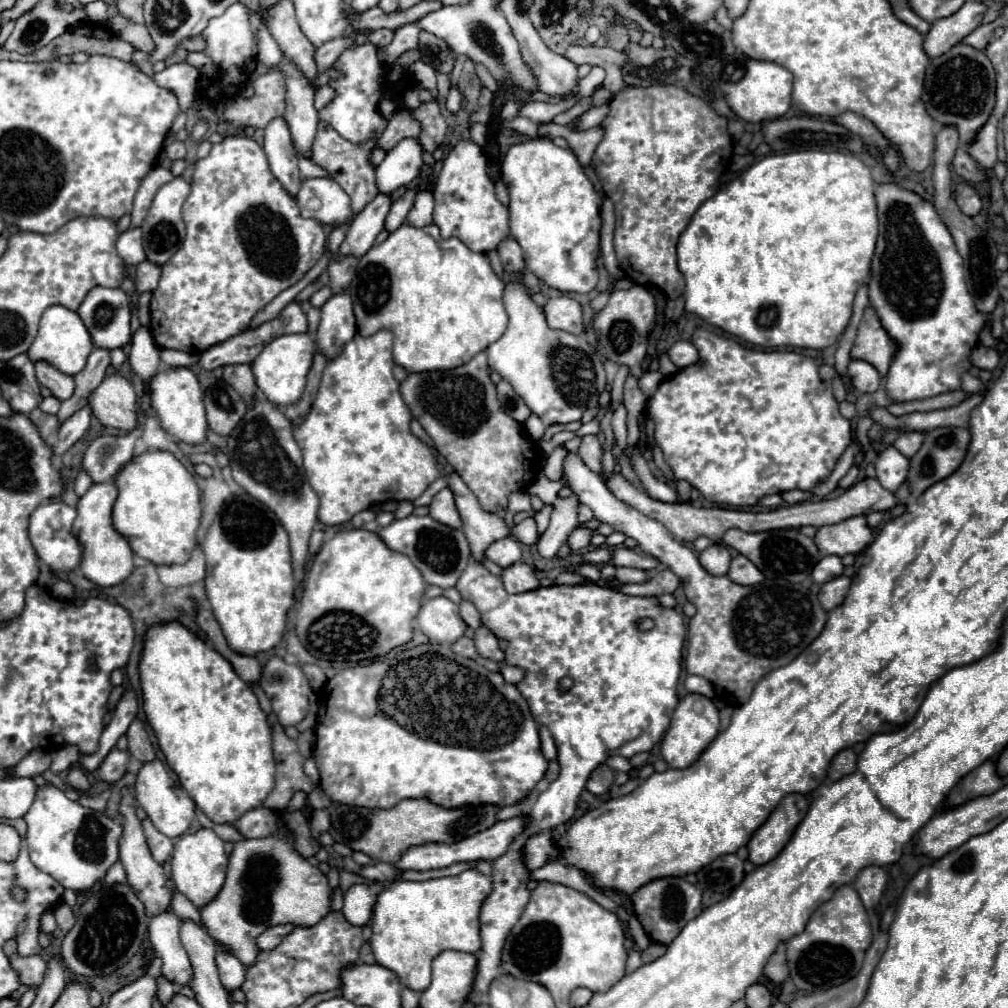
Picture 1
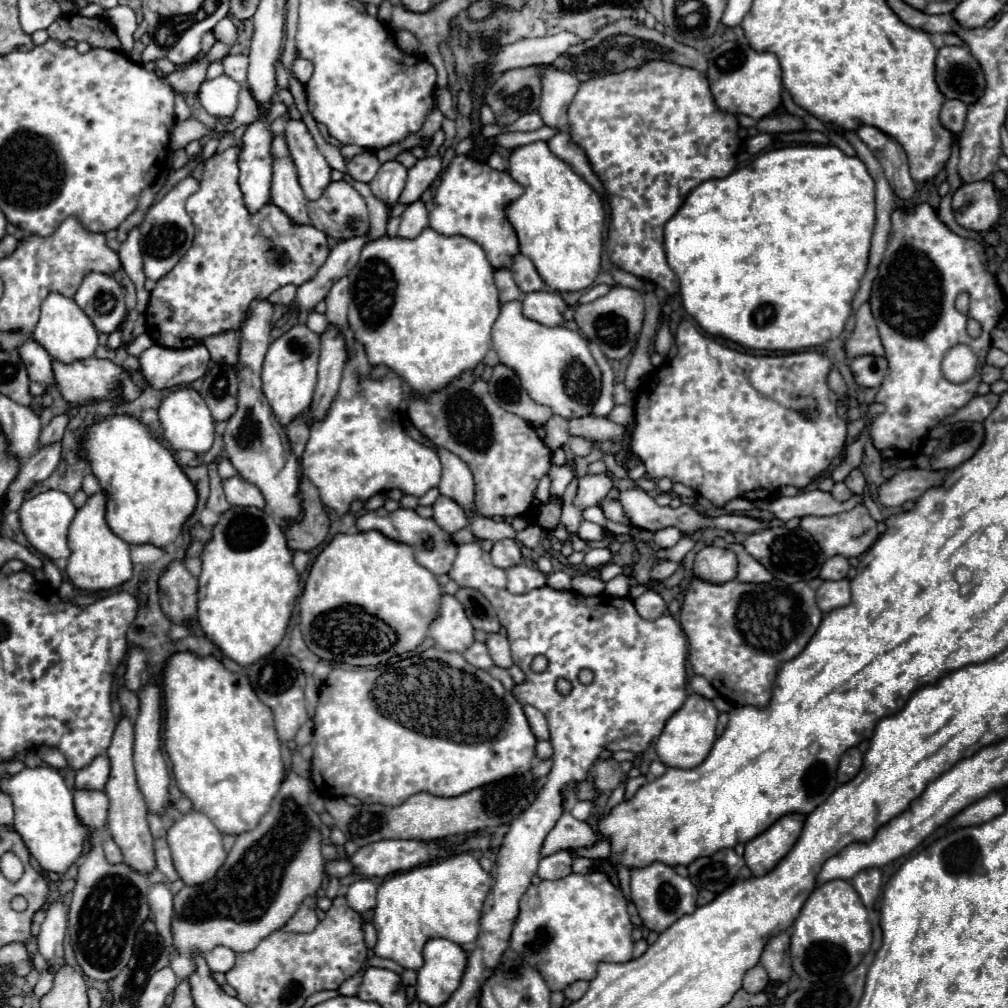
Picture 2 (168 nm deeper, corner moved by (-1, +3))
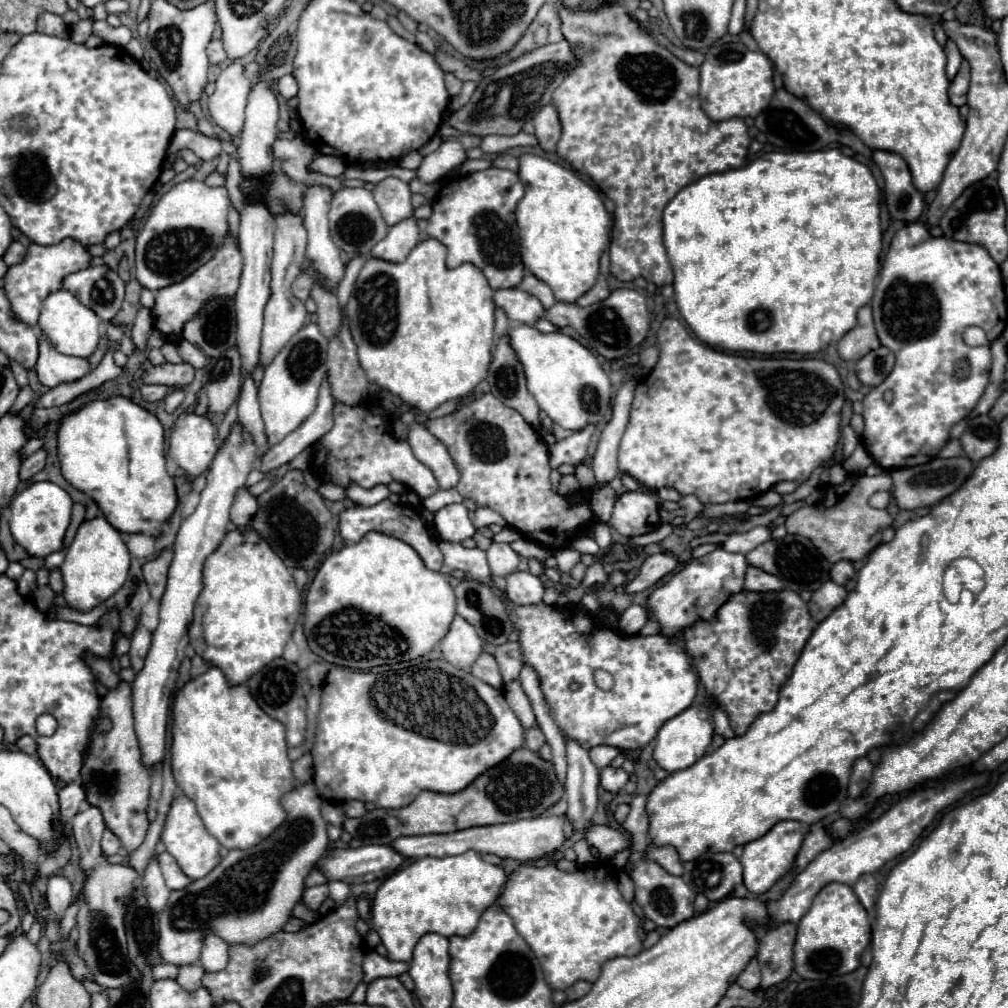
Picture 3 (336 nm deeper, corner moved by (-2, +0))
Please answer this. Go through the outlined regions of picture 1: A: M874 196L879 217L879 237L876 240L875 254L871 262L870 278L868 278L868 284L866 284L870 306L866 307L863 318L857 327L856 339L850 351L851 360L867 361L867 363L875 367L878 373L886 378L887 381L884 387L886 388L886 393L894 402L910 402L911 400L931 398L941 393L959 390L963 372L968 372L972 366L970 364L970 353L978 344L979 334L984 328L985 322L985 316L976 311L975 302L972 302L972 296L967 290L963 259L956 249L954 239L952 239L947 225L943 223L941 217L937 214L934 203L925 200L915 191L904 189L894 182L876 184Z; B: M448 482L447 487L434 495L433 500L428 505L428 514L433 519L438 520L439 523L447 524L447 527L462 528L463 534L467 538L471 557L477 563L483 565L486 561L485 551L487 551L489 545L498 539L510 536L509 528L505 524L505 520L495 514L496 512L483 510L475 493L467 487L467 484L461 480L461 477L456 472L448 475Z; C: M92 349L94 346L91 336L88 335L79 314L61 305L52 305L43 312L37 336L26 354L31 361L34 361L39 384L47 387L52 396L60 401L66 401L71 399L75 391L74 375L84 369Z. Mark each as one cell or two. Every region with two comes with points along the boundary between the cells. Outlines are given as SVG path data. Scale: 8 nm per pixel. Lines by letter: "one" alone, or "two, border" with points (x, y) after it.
A: two, border (870, 306), (874, 308), (880, 323), (897, 344), (897, 352), (890, 363), (886, 376)
B: two, border (448, 486), (454, 497), (462, 527)
C: two, border (34, 362), (44, 360), (65, 374), (73, 376)

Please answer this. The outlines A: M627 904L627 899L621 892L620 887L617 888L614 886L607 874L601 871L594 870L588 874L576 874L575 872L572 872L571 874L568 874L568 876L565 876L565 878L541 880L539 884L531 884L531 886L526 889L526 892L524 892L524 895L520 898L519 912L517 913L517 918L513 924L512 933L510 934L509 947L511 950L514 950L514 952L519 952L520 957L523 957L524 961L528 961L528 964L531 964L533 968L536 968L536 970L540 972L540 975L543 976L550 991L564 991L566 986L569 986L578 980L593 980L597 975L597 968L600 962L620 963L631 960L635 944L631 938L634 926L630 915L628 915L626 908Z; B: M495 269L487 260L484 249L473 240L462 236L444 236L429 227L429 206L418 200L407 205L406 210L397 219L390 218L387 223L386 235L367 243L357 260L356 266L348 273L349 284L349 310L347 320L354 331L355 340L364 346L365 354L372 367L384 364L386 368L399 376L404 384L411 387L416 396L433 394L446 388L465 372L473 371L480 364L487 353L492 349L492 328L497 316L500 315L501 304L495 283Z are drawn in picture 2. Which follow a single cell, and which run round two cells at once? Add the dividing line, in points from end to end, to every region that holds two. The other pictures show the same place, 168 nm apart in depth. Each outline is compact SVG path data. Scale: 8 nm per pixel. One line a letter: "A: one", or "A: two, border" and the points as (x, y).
A: one
B: two, border (428, 227), (410, 238), (384, 235)

